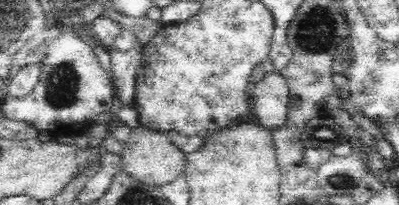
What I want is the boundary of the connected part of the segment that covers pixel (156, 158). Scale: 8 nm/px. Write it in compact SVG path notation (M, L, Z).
M137 126L137 128L132 130L129 139L125 142L121 150L120 160L122 170L133 180L145 186L160 188L171 184L177 176L184 172L187 156L167 139L167 134L159 133L143 126Z

